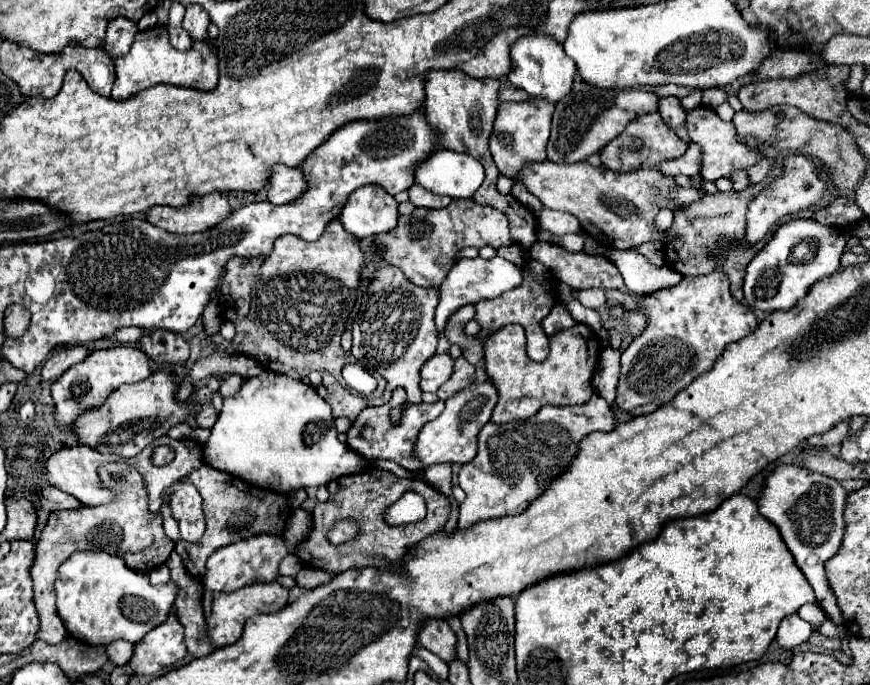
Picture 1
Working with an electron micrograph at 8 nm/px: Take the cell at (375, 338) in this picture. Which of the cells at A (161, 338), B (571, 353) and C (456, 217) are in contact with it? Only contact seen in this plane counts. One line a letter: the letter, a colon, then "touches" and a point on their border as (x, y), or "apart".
A: apart
B: apart
C: touches (410, 279)

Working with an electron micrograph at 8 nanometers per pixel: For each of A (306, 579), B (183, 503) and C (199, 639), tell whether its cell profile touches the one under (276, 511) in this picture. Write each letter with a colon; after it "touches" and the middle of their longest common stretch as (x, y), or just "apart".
A: apart
B: touches (202, 511)
C: touches (184, 565)

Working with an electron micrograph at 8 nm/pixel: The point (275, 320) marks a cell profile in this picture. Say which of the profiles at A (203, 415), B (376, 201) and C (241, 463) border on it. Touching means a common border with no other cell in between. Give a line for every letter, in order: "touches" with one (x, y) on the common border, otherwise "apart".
A: apart
B: touches (346, 229)
C: touches (276, 371)

